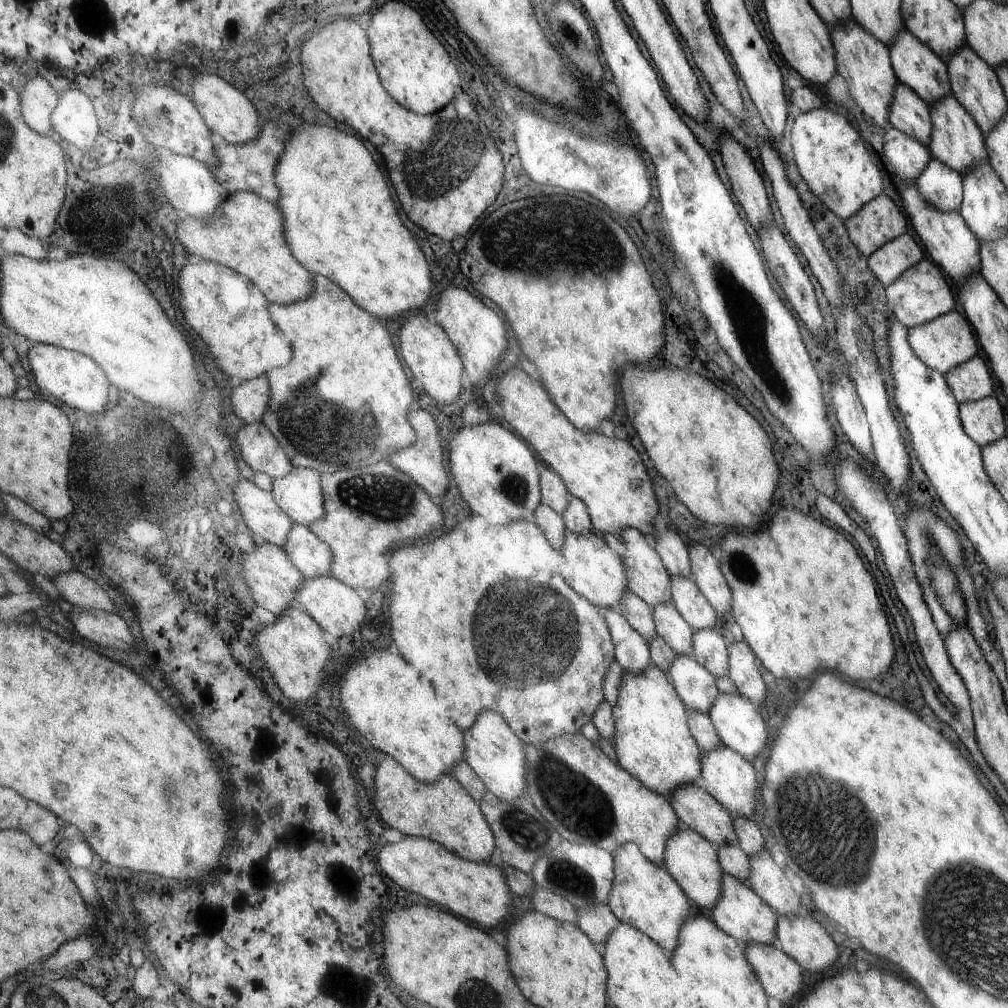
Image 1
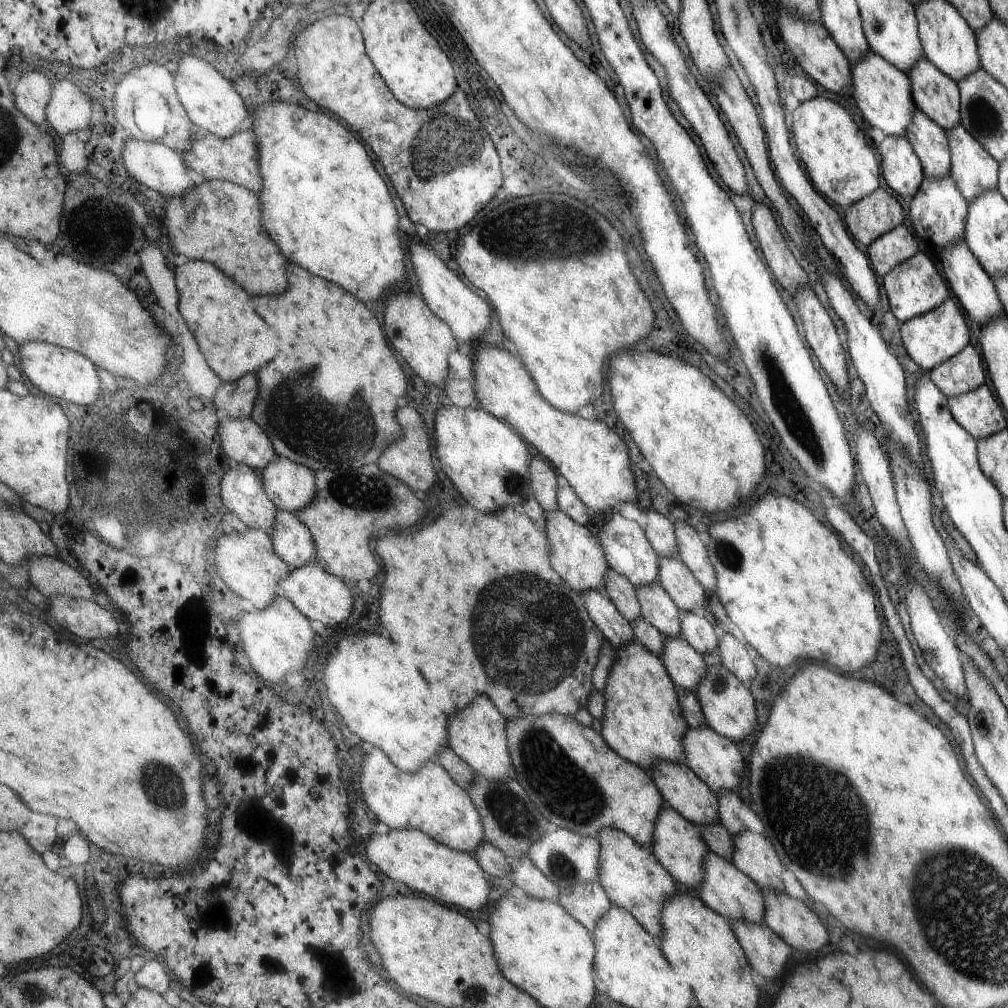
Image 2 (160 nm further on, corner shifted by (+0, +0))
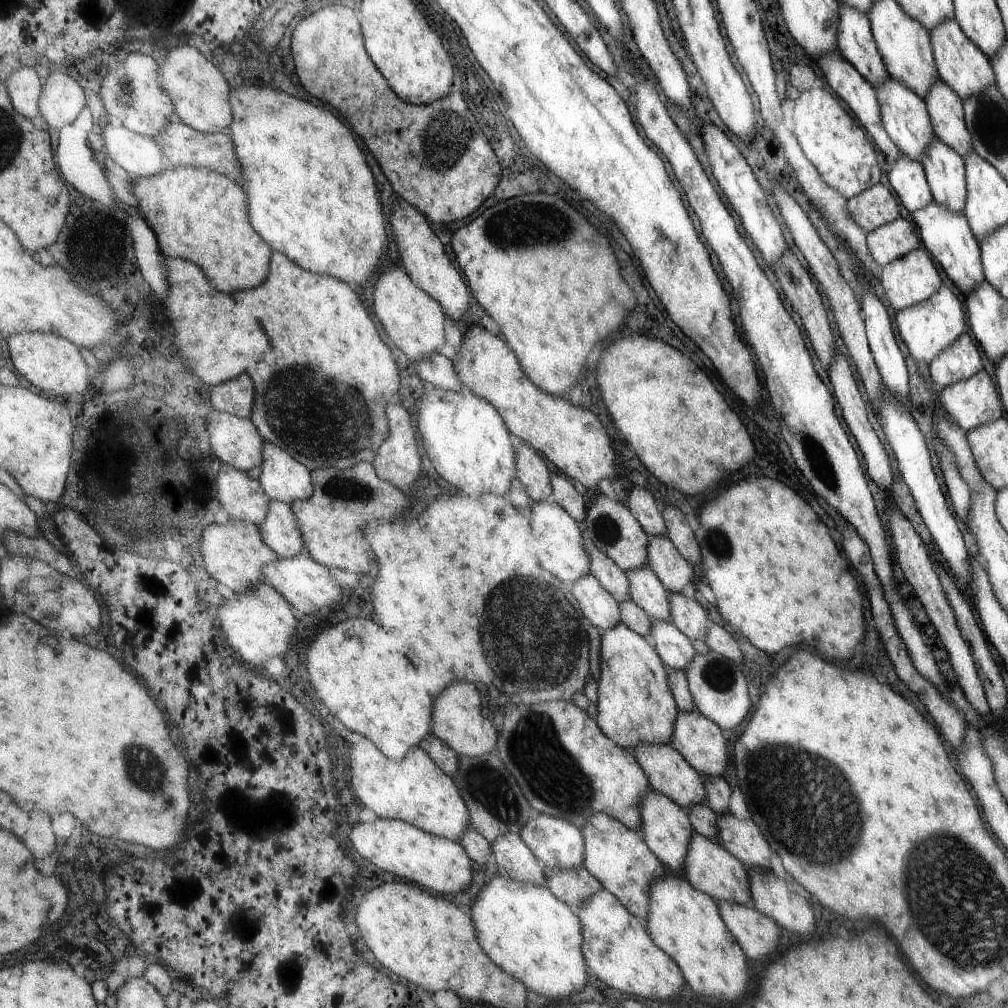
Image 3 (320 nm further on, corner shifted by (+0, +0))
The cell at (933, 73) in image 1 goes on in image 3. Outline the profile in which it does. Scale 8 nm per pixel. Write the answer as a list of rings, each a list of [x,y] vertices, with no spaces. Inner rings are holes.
[[[940,78],[936,79],[935,83],[932,83],[928,95],[923,97],[925,100],[926,108],[930,120],[932,122],[932,128],[941,142],[944,142],[949,148],[954,149],[960,157],[966,157],[972,151],[974,152],[974,146],[972,145],[971,132],[967,129],[965,121],[965,112],[962,104],[962,98]]]

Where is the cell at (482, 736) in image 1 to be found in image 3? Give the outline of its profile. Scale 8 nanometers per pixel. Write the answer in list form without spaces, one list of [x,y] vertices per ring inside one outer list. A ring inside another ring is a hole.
[[[453,682],[451,688],[447,686],[439,696],[433,700],[433,712],[431,712],[430,733],[442,740],[458,755],[470,757],[483,756],[495,752],[497,732],[491,722],[487,722],[481,716],[479,706],[479,692],[469,682]]]

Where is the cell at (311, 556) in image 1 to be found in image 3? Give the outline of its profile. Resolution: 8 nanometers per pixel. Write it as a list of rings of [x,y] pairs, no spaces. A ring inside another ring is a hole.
[[[272,500],[266,519],[258,527],[267,546],[280,557],[291,558],[305,552],[304,536],[291,504]]]

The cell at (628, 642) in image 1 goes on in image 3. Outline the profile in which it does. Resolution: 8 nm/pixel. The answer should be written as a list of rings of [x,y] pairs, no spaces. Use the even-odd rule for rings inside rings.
[[[590,572],[573,581],[570,589],[578,599],[581,612],[600,631],[611,628],[620,621],[618,602]]]

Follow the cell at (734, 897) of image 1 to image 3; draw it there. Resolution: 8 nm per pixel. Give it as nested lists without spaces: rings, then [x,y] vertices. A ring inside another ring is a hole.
[[[694,832],[686,844],[686,856],[682,869],[686,880],[701,892],[707,893],[715,901],[733,901],[742,905],[751,903],[751,880],[742,862],[716,840],[708,839],[703,834]]]

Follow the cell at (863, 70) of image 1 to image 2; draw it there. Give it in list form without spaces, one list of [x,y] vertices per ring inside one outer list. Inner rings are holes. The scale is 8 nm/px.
[[[868,48],[864,58],[851,67],[852,88],[849,94],[853,97],[856,106],[861,111],[862,117],[870,126],[876,126],[885,137],[903,137],[908,127],[912,124],[911,114],[916,110],[911,88],[911,80],[906,73],[901,72],[895,65],[889,64],[882,56],[875,54]]]

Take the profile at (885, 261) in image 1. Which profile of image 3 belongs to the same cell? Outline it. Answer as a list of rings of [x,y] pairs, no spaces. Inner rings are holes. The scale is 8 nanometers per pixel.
[[[897,218],[874,228],[866,236],[866,240],[871,256],[879,266],[919,247],[919,238],[905,218]]]

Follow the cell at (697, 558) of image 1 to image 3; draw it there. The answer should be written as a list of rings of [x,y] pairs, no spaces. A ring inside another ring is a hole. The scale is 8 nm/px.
[[[671,504],[664,506],[661,516],[666,522],[665,535],[675,545],[677,552],[689,563],[698,563],[701,560],[700,548],[697,544],[694,531],[691,530],[684,517]]]

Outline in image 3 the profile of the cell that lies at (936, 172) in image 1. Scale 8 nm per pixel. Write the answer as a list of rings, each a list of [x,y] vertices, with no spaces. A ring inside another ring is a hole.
[[[932,200],[925,207],[911,212],[911,218],[919,229],[919,238],[935,262],[943,268],[947,278],[959,288],[965,297],[985,280],[980,248],[974,233],[970,231],[969,221],[964,213],[947,210],[943,205]]]

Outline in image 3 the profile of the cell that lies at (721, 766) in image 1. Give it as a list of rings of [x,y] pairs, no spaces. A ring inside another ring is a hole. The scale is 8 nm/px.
[[[695,708],[690,711],[678,712],[678,716],[674,720],[674,730],[669,743],[682,754],[683,758],[703,778],[721,775],[725,770],[727,744],[725,744],[725,738],[721,734],[721,730],[719,730],[719,725],[715,724],[715,721],[712,721],[709,717],[703,716],[703,713]]]

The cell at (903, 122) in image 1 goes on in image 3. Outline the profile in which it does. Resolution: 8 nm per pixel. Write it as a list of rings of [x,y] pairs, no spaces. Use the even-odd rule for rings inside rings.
[[[935,137],[920,164],[933,192],[934,202],[956,213],[965,212],[968,192],[963,158]]]

